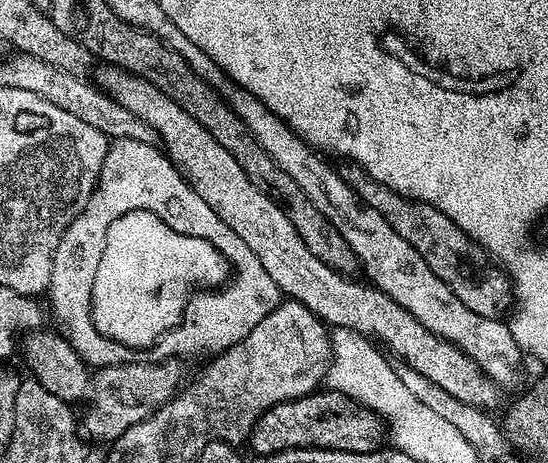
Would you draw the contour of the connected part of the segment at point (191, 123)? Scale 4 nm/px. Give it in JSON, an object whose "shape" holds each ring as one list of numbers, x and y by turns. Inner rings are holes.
{"shape":[[104,64,100,68,95,79,99,89,118,100,122,108,134,112,138,120,146,120,146,124,154,128,163,153,180,171,185,182,195,194,206,200,206,204,210,204,210,208,214,208,226,225,242,236,246,248,258,256,262,268,266,268,281,295,300,303,329,327,357,330,365,338,375,340,389,355,397,354,403,365,426,376,426,380,438,384,438,388,446,388,450,396,477,410,492,412,499,404,502,397,500,387,480,372,478,364,474,364,470,356,418,324,418,320,414,320,414,316,410,316,410,312,406,312,406,308,399,306,389,294,363,281,352,282,356,280,322,264,322,260,302,244,302,236,298,236,283,208,270,200,270,196,266,196,250,176,246,176,242,164,238,164,238,160,234,160,234,156,230,156,230,152,226,152,226,148,222,148,222,144,218,144,218,140,214,140,198,120,194,120,194,116,166,96,166,92,121,66]]}

